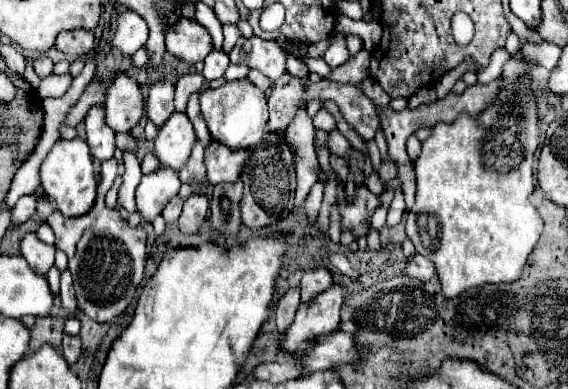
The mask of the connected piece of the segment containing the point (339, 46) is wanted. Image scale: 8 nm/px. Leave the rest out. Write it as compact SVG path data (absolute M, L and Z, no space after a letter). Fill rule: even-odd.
M331 35L331 47L329 47L327 53L323 55L323 59L327 61L327 65L329 65L331 69L343 65L343 63L349 59L349 53L347 53L345 43L333 43L333 35Z

